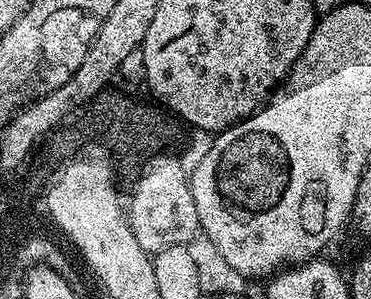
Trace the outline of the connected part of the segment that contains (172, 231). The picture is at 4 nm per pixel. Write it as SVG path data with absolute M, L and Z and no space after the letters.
M153 154L144 161L145 169L133 188L129 204L127 200L127 215L135 242L150 254L167 250L167 246L188 245L189 239L199 232L195 198L189 189L189 177L182 157L165 155Z

